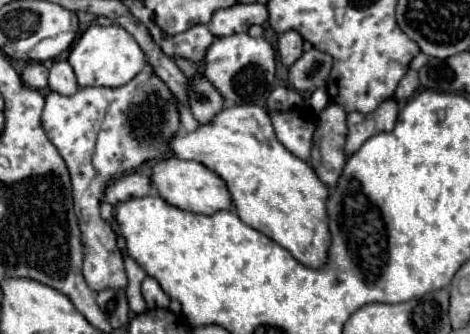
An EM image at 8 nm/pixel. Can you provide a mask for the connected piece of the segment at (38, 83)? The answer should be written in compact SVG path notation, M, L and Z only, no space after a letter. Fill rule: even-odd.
M27 62L21 72L21 78L29 88L41 90L41 88L47 88L47 72L49 70L43 62Z

